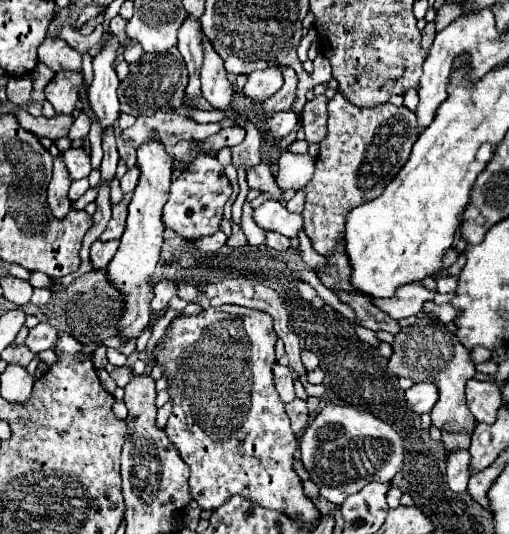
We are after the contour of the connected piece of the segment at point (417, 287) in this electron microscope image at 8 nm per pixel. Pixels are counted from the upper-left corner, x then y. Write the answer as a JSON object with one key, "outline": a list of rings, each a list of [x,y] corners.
{"outline":[[[411,282],[401,286],[391,300],[371,300],[375,306],[379,306],[383,312],[387,312],[391,318],[407,318],[413,314],[419,314],[423,310],[425,302],[431,302],[435,296],[433,290],[427,290],[421,282]]]}

